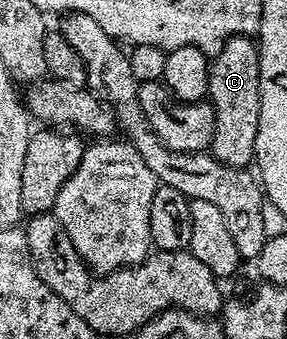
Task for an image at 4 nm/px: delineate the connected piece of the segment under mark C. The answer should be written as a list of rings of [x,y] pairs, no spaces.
[[[251,36],[231,37],[211,58],[208,70],[207,100],[214,111],[214,139],[210,146],[213,157],[235,169],[248,169],[253,164],[256,152],[254,139],[258,135],[258,111],[260,110],[260,47]]]

